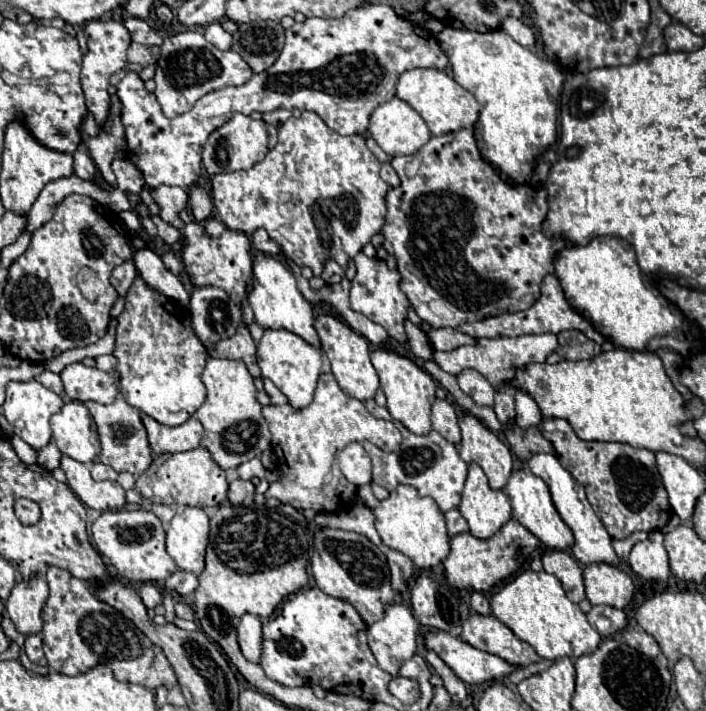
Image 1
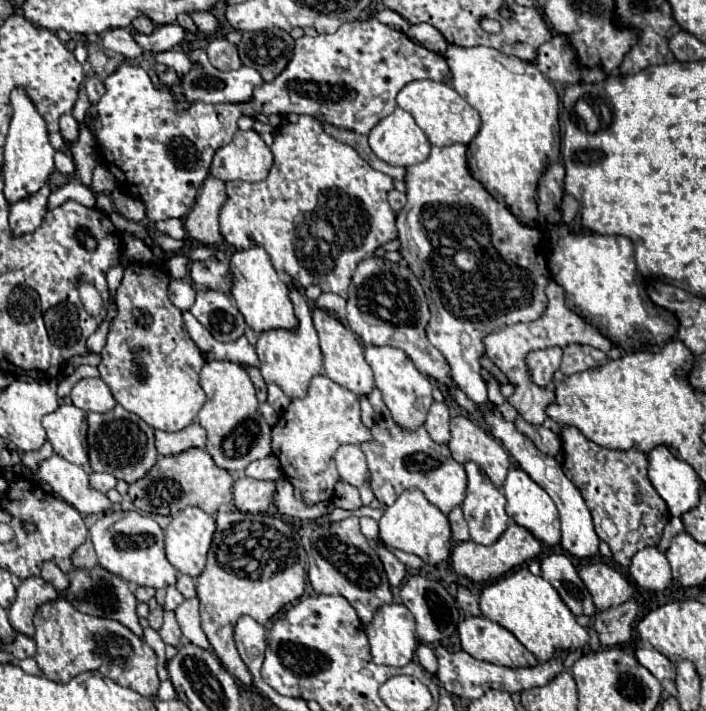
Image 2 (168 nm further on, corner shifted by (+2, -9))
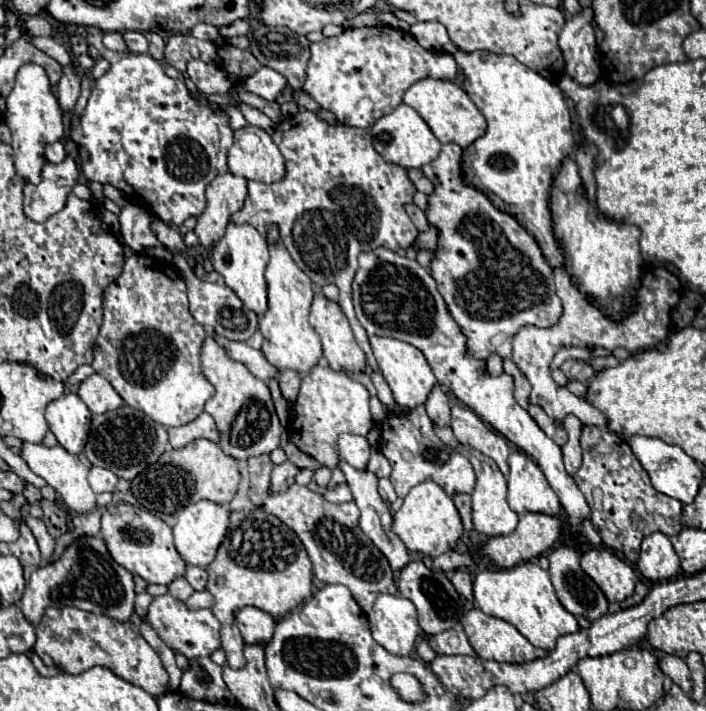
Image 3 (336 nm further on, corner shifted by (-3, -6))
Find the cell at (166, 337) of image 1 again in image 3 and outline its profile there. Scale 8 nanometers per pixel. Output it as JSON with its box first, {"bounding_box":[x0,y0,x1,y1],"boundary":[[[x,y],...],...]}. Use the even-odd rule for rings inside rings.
{"bounding_box":[92,253,214,429],"boundary":[[[134,253],[126,259],[122,275],[104,289],[104,323],[96,339],[98,349],[94,351],[92,367],[110,381],[126,405],[146,413],[166,429],[180,427],[194,421],[204,411],[204,403],[214,395],[214,387],[204,377],[200,363],[204,339],[204,327],[190,315],[184,279],[168,263],[156,263],[152,257]]]}

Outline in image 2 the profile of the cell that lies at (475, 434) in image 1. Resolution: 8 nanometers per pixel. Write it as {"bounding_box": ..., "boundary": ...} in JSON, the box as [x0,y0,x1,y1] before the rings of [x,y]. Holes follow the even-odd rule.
{"bounding_box":[447,416,511,486],"boundary":[[[453,416],[451,440],[447,446],[459,464],[473,460],[485,470],[495,486],[503,486],[511,462],[497,438],[493,438],[485,428],[467,416]]]}

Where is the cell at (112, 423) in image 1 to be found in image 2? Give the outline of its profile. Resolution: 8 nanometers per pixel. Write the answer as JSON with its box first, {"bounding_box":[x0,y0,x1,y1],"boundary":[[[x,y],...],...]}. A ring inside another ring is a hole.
{"bounding_box":[87,404,157,484],"boundary":[[[117,404],[113,410],[105,414],[89,414],[87,422],[89,422],[89,434],[87,434],[89,464],[93,472],[109,472],[117,480],[133,484],[139,478],[143,478],[157,462],[153,428],[145,424],[137,414],[131,414]]]}

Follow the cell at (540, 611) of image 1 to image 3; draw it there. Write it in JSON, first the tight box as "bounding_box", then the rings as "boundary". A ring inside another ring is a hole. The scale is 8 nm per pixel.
{"bounding_box":[474,563,580,651],"boundary":[[[520,563],[512,569],[482,571],[474,579],[474,599],[486,615],[504,619],[512,623],[534,647],[552,651],[560,635],[576,633],[580,629],[576,617],[564,609],[558,601],[548,571],[540,569],[536,563]]]}

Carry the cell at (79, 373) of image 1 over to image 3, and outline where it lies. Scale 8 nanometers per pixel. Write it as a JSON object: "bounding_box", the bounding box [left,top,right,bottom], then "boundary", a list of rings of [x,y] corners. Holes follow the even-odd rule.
{"bounding_box":[78,373,122,413],"boundary":[[[98,373],[84,379],[78,387],[78,397],[88,405],[92,413],[106,413],[122,407],[122,397],[114,391],[114,387]]]}

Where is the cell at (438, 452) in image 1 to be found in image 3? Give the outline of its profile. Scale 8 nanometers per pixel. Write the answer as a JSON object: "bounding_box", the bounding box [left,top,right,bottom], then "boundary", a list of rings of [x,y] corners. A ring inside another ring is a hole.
{"bounding_box":[380,405,476,497],"boundary":[[[420,405],[408,413],[390,413],[382,421],[382,435],[380,435],[380,451],[392,465],[390,483],[394,485],[398,497],[406,497],[408,491],[418,485],[418,477],[430,479],[438,483],[450,497],[456,493],[472,493],[476,477],[470,461],[460,455],[456,449],[444,445],[438,435],[434,433],[434,425],[426,415],[426,409]]]}

